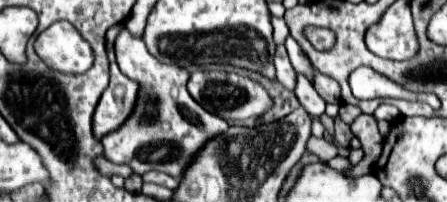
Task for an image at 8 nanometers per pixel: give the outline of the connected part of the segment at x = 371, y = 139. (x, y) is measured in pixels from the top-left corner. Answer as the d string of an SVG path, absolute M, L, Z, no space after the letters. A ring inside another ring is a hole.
M360 114L352 124L352 134L360 140L362 150L364 150L364 158L356 164L350 166L348 172L344 172L346 176L362 176L362 174L370 174L372 166L376 164L380 152L382 152L382 136L378 132L376 126L376 118L368 116L368 114Z

